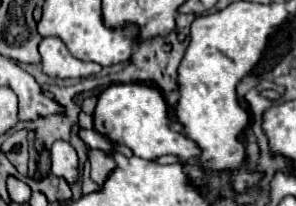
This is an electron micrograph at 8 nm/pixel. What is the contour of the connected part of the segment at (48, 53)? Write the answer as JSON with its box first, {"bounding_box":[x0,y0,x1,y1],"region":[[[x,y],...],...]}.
{"bounding_box":[40,37,100,79],"region":[[[46,37],[40,47],[40,65],[42,71],[50,77],[60,77],[60,79],[74,79],[74,77],[90,77],[100,71],[98,63],[84,63],[76,59],[64,45],[60,37]]]}

